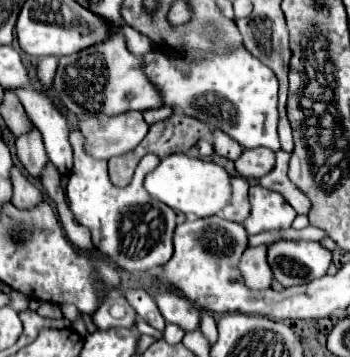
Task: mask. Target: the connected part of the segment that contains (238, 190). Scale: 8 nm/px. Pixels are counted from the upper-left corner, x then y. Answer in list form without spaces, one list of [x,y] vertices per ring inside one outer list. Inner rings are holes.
[[[233,176],[233,196],[231,196],[231,204],[223,208],[221,216],[231,220],[231,222],[239,222],[243,224],[251,212],[251,206],[249,206],[249,184],[243,176]]]

